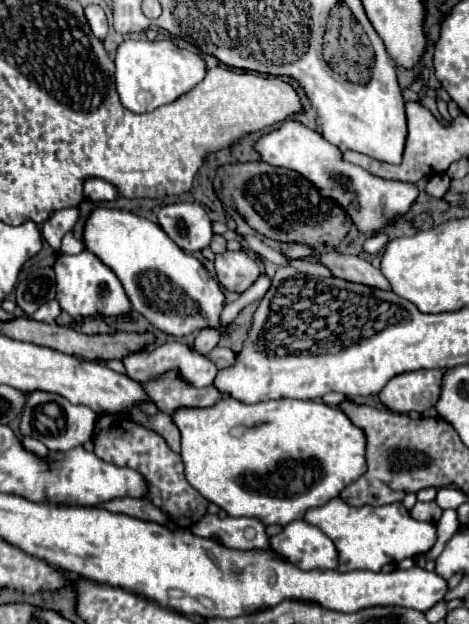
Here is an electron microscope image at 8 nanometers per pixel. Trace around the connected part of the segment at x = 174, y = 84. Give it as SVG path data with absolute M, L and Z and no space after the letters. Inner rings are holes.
M171 39L165 41L123 41L115 55L115 85L119 97L127 109L133 113L153 111L161 105L173 103L187 95L195 85L199 85L207 73L207 65L199 53L189 49L179 49Z

